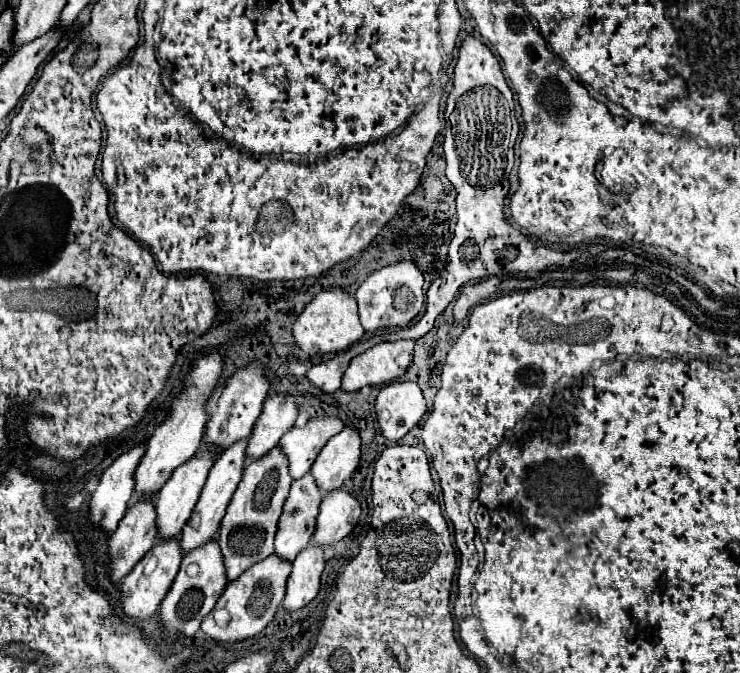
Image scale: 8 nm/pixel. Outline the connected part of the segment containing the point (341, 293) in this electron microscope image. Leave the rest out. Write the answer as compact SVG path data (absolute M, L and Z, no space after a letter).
M330 287L320 291L300 313L300 317L294 323L294 339L300 345L302 351L308 355L324 355L324 353L336 353L352 343L360 341L364 337L364 327L358 319L356 299L350 297L342 287Z

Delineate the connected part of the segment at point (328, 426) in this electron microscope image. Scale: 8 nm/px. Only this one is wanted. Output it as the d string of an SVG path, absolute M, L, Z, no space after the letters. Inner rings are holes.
M316 417L304 427L292 427L286 435L282 435L280 445L290 461L290 475L294 479L306 475L326 441L342 429L344 421L338 417Z

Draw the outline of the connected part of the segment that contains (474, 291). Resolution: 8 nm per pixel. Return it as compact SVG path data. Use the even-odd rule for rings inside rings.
M490 277L490 279L484 279L480 283L472 283L472 285L466 285L460 293L460 297L456 299L456 305L454 305L454 319L456 321L464 321L468 311L472 307L476 307L478 303L486 301L490 295L494 295L500 287L502 279L498 277Z

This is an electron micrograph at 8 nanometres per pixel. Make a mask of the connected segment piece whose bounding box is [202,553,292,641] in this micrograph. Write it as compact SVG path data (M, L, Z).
M270 555L266 561L256 563L250 571L244 571L234 583L228 583L216 607L204 617L202 631L214 641L240 641L260 633L274 617L286 595L286 579L290 577L292 563L282 563L278 555Z

